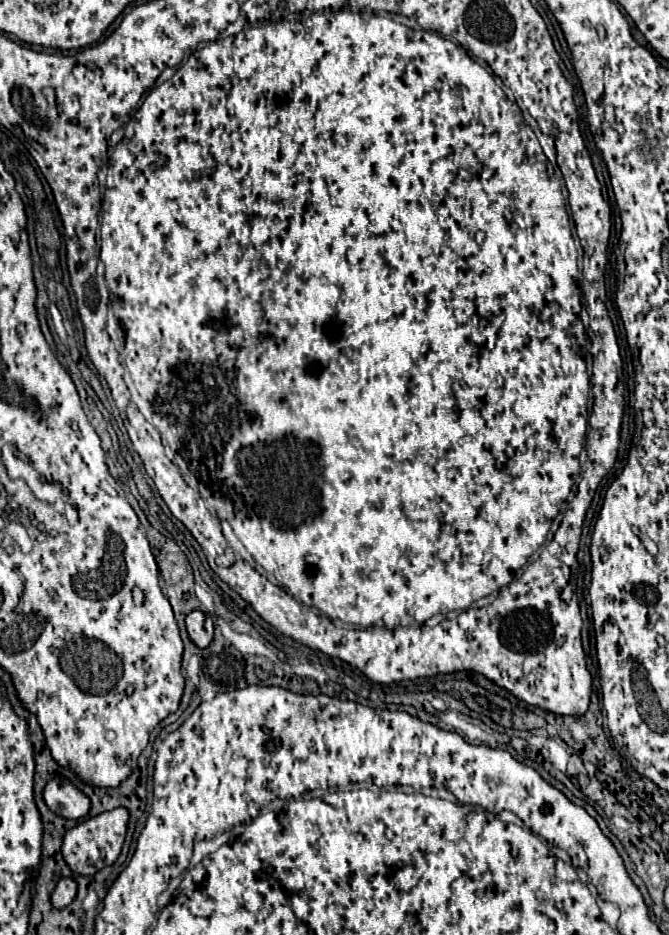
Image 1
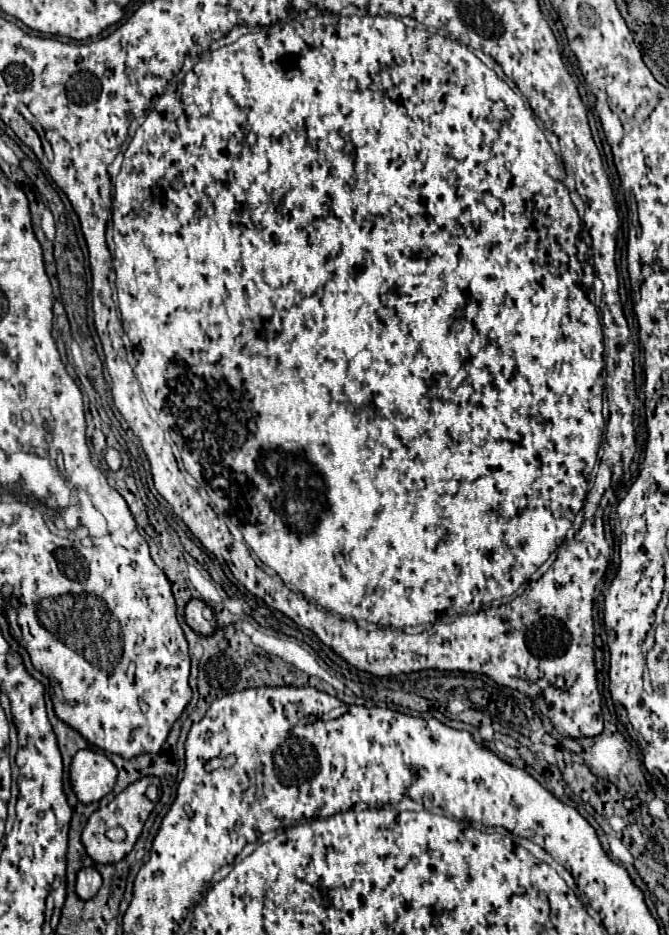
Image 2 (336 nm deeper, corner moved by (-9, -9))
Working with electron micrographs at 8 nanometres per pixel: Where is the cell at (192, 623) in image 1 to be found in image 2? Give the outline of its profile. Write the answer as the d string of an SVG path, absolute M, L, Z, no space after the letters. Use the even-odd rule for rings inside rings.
M191 599L187 605L185 605L185 623L199 635L209 635L215 631L215 619L207 621L203 615L201 615L201 609L203 609L203 601L201 599Z

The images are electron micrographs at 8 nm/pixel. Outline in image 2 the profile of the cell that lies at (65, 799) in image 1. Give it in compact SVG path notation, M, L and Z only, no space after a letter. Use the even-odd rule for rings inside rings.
M81 749L71 763L71 783L81 803L103 799L113 791L117 779L117 767L105 753Z

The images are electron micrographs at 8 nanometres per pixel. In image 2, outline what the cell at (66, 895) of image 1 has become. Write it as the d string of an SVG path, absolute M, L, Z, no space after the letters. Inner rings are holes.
M85 867L77 873L77 895L81 899L91 899L101 887L101 873L95 867Z

